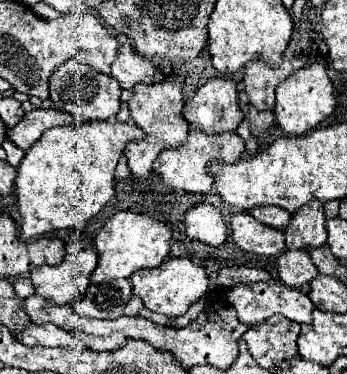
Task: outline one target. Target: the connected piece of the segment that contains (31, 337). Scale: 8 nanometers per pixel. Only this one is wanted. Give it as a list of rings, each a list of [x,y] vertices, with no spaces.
[[[53,323],[29,325],[19,335],[19,341],[25,345],[43,345],[43,347],[77,347],[75,335],[55,327]]]

